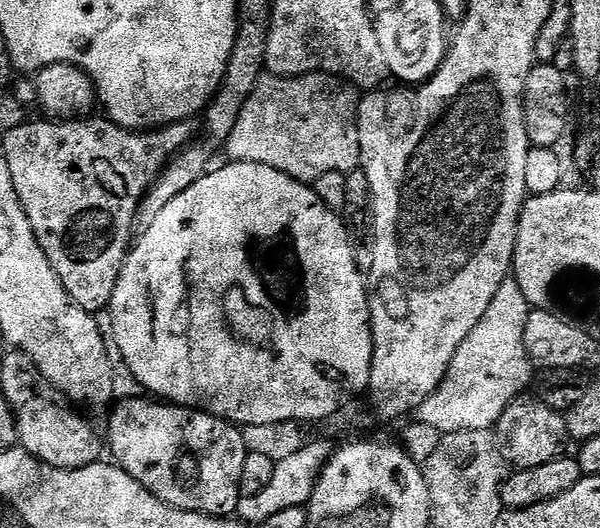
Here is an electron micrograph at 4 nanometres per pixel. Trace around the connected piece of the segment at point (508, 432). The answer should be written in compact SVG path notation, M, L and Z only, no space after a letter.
M519 396L500 416L496 423L496 437L502 457L511 467L527 470L540 464L548 464L552 460L563 457L562 450L568 443L565 417L559 411L548 408L537 397Z

